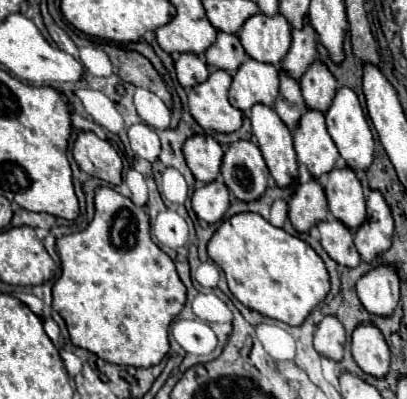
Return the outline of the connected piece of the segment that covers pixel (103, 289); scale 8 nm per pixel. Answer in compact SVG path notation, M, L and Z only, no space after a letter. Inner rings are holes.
M99 186L95 188L95 216L91 224L77 234L57 238L55 246L61 258L61 278L53 284L53 310L65 320L71 342L111 364L137 368L159 364L169 352L169 326L183 310L185 286L177 276L173 260L151 240L145 208L135 206L109 186Z

